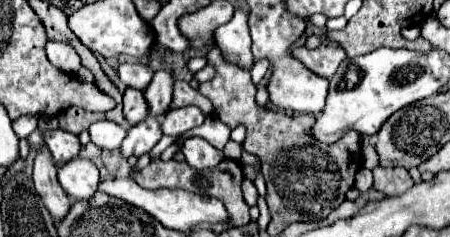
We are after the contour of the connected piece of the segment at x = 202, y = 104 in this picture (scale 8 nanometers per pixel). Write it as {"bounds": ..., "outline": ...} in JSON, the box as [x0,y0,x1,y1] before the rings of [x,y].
{"bounds":[170,82,214,116],"outline":[[[176,82],[174,84],[174,98],[172,98],[170,108],[174,110],[174,108],[184,108],[184,106],[198,106],[206,116],[214,110],[212,102],[206,96],[202,96],[198,90],[190,88],[188,82]]]}

